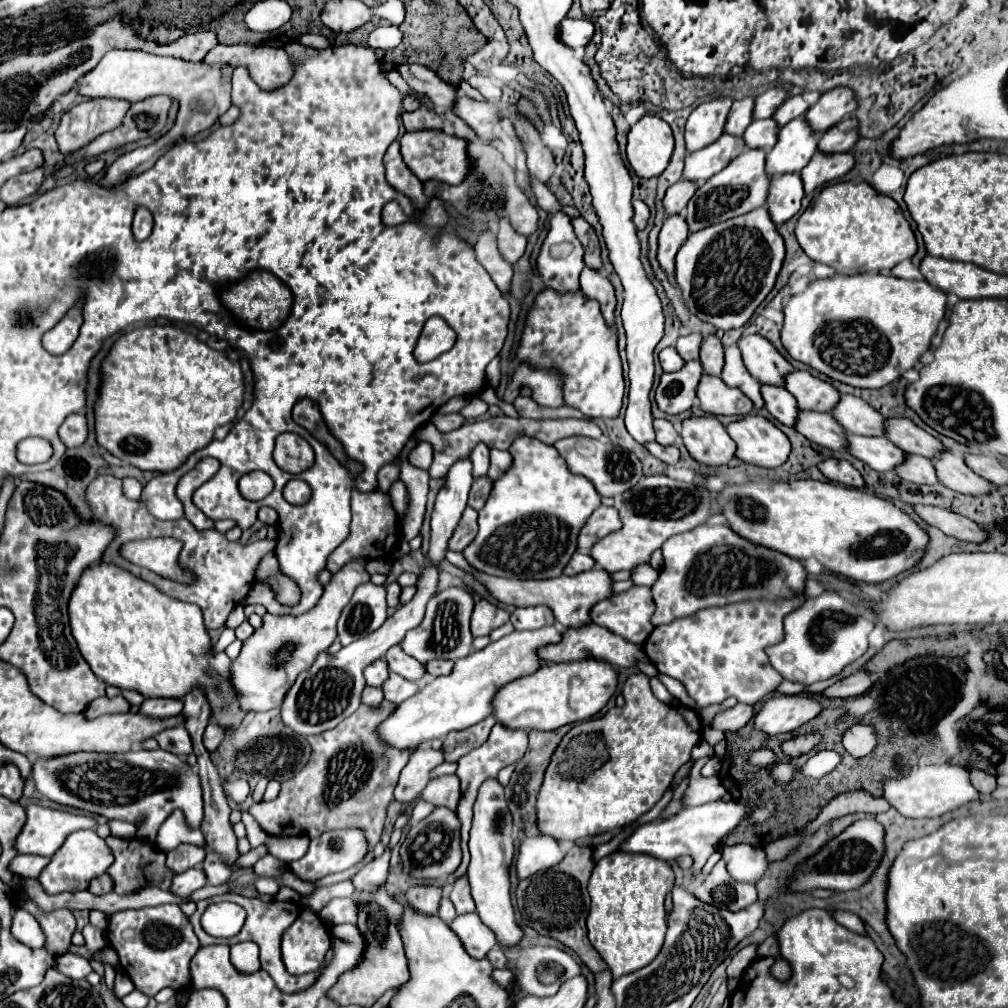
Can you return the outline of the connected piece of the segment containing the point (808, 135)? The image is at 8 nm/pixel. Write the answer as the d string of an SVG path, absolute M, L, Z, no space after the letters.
M800 117L780 129L778 143L766 155L766 171L770 175L802 171L816 151L818 133L812 133L812 129L808 129L808 121Z

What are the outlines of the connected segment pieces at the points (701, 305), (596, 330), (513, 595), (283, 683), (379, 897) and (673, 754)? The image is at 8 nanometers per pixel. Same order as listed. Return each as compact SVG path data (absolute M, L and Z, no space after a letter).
M766 207L690 233L676 253L676 283L692 315L730 331L742 327L772 291L784 261L784 239Z
M552 289L540 293L528 313L518 357L520 361L528 361L542 369L560 369L564 373L566 405L580 409L586 417L618 417L624 397L618 337L606 327L596 301L584 299L582 293L558 295Z
M448 551L446 559L456 565L458 569L462 569L464 573L472 575L496 601L504 603L504 605L514 605L514 607L534 607L534 605L548 605L554 611L554 617L560 625L564 627L580 627L590 623L590 615L588 611L592 609L594 603L606 599L612 595L612 579L608 577L608 573L604 569L592 569L588 573L580 573L574 577L554 577L554 579L544 579L544 581L536 581L536 579L506 579L506 577L492 577L488 573L480 573L478 569L472 569L472 565L468 565L468 561L464 561L462 553L454 553Z
M354 557L344 569L332 575L330 585L324 587L320 601L304 615L272 615L262 617L262 627L256 629L242 645L240 655L230 665L230 685L240 697L240 709L244 713L258 713L280 707L288 689L294 685L300 671L306 671L318 653L326 651L336 639L336 623L342 609L352 599L358 585L368 583L366 559Z
M380 887L372 895L376 895L376 899L372 899L370 903L362 903L360 913L358 913L358 927L362 935L368 939L364 961L350 973L344 973L328 993L340 1005L372 1007L388 989L400 987L410 979L406 957L404 957L404 945L402 945L402 939L396 927L398 917L402 915L402 905L396 899L392 899L384 891L384 887Z
M632 673L624 683L622 695L624 707L614 707L598 719L574 725L554 751L536 805L540 833L552 835L558 841L578 841L622 829L656 805L678 767L690 759L690 751L698 743L698 717L694 709L658 701L650 689L650 677L644 673Z

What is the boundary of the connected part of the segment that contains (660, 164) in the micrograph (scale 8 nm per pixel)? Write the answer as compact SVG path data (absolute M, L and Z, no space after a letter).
M646 115L628 133L626 155L638 177L658 177L674 151L674 137L670 125L656 117Z

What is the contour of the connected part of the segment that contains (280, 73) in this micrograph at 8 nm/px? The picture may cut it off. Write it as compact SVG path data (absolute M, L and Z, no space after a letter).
M218 45L206 59L206 63L246 65L250 76L265 91L275 90L287 84L296 73L296 61L286 49L280 47L250 47L250 45Z

